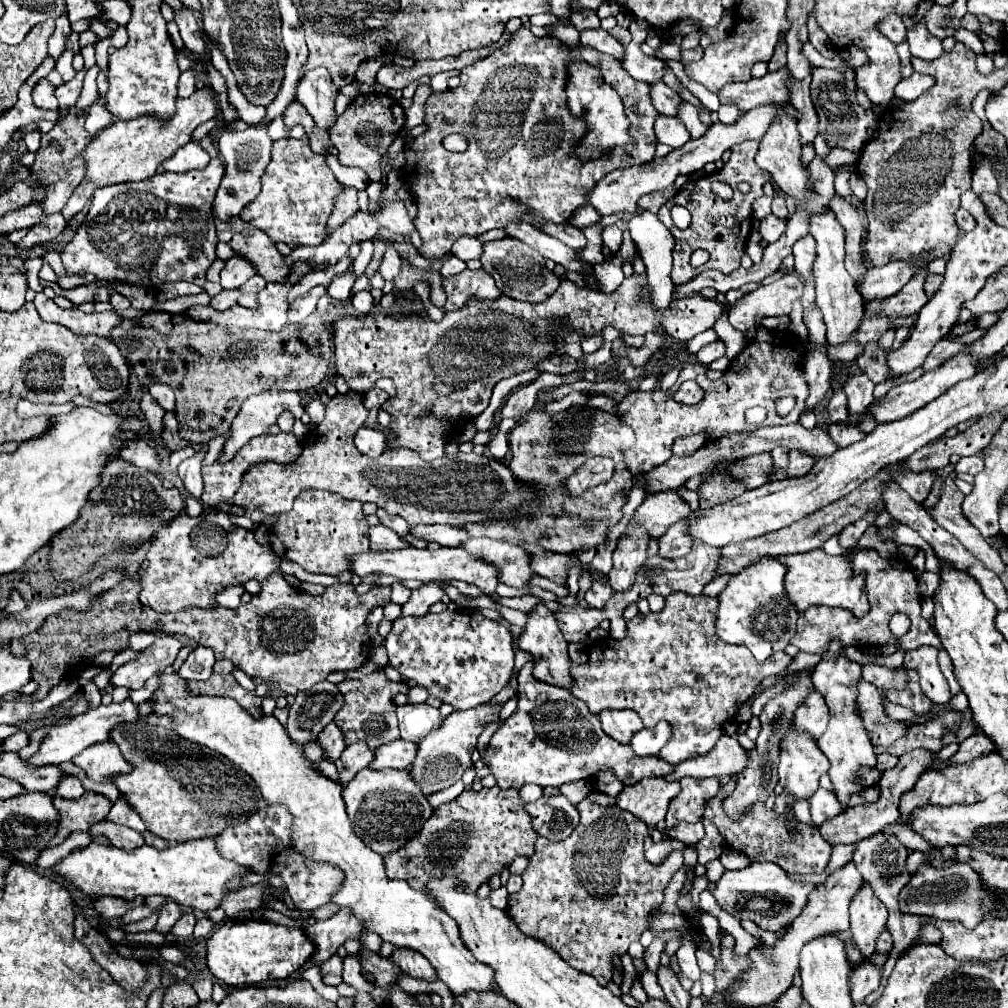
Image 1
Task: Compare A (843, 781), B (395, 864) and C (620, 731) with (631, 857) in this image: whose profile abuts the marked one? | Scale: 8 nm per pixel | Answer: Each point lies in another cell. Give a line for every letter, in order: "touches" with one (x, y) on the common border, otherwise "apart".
A: apart
B: touches (534, 846)
C: apart

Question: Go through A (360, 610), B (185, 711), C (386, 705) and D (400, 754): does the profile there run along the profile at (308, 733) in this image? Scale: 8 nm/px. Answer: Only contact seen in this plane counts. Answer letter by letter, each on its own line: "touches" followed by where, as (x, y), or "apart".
A: touches (313, 685)
B: touches (291, 738)
C: touches (343, 702)
D: apart

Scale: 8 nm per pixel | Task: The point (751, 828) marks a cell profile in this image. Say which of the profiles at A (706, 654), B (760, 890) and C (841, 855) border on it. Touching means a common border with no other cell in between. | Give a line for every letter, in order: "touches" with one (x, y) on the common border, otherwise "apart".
A: apart
B: touches (773, 863)
C: touches (829, 860)

